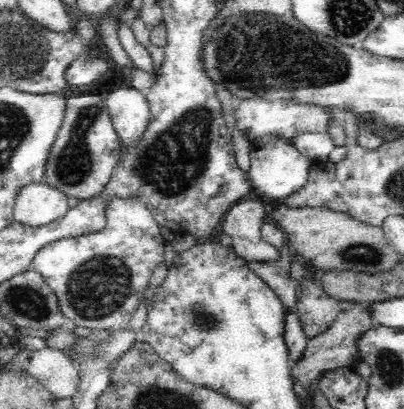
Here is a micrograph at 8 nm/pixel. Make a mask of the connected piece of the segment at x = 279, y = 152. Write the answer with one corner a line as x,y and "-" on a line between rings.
274,136
259,137
249,140
251,166
248,172
251,184
272,199
284,199
300,191
308,183
310,168
314,162
302,155
289,140

